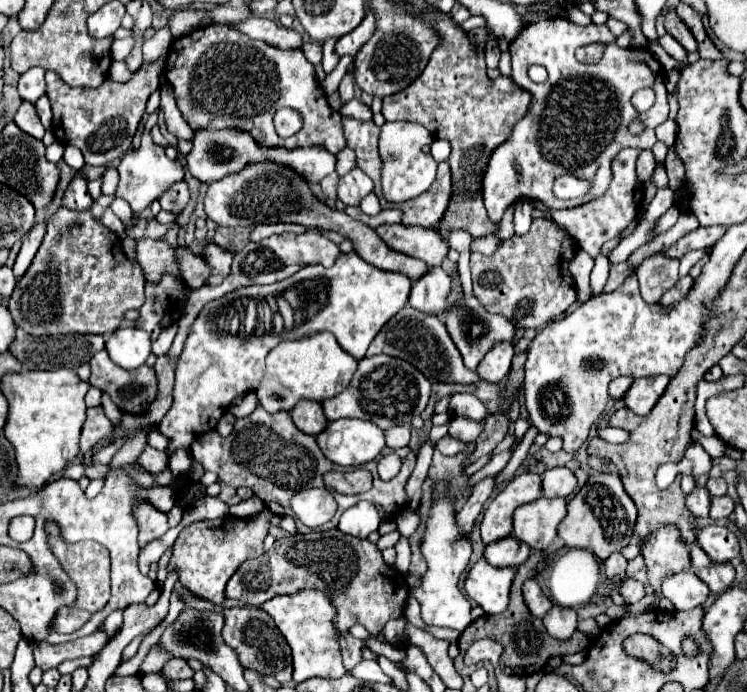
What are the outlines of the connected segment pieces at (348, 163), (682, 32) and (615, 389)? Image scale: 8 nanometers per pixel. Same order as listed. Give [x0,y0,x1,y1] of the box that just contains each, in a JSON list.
[[337,148,357,174],[663,10,697,52],[609,376,633,400]]

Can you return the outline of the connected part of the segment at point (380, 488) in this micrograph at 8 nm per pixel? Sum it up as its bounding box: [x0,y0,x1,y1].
[353,448,417,520]

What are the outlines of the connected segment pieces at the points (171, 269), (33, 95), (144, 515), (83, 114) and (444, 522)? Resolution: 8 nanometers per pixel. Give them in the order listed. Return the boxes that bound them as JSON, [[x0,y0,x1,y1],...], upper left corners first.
[[137,238,181,284],[19,68,45,102],[133,500,169,546],[47,58,165,166],[413,484,471,632]]

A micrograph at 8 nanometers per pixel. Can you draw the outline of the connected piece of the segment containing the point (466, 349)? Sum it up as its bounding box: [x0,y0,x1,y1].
[441,296,515,370]

